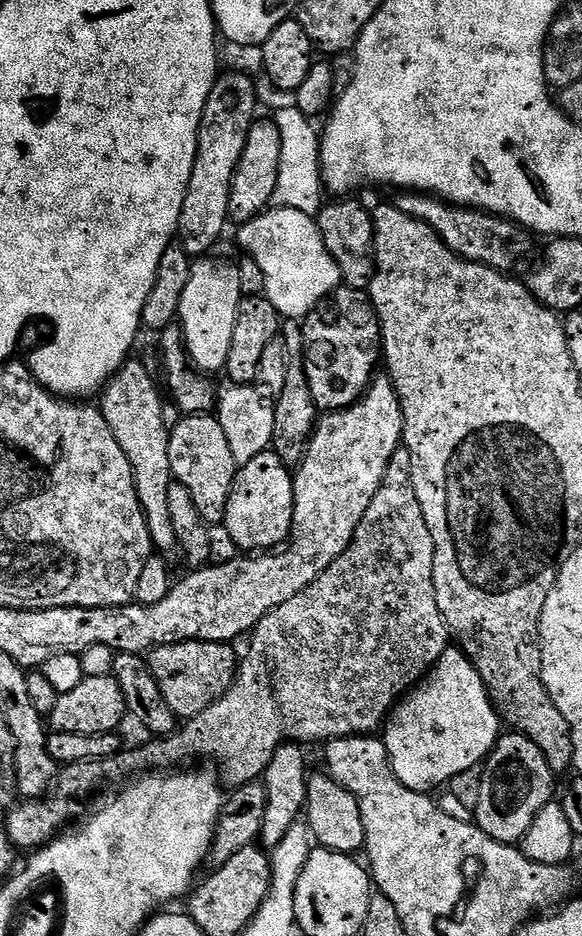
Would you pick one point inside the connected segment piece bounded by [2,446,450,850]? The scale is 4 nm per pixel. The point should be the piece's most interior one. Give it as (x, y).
(341, 655)

